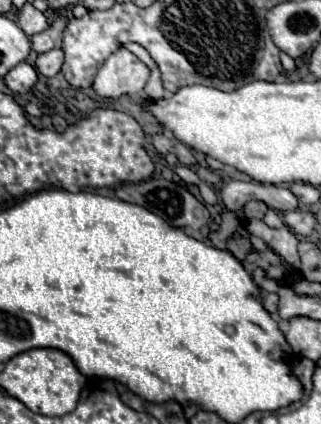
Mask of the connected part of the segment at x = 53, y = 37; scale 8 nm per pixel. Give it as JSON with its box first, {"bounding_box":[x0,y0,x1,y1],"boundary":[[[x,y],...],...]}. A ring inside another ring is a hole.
{"bounding_box":[30,19,66,55],"boundary":[[[56,19],[46,31],[38,33],[38,35],[32,35],[30,41],[32,41],[32,49],[40,55],[40,53],[46,53],[50,49],[56,49],[62,45],[62,29],[66,25],[66,19]]]}

